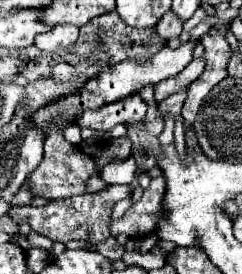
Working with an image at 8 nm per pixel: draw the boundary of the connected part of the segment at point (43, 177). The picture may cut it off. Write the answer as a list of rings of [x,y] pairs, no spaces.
[[[53,134],[53,136],[45,138],[43,160],[37,166],[37,170],[31,172],[29,182],[31,182],[37,196],[57,200],[57,198],[67,198],[67,196],[75,196],[75,194],[85,194],[87,192],[87,180],[91,176],[99,176],[95,160],[89,154],[81,152],[81,148],[69,144],[63,136]]]

